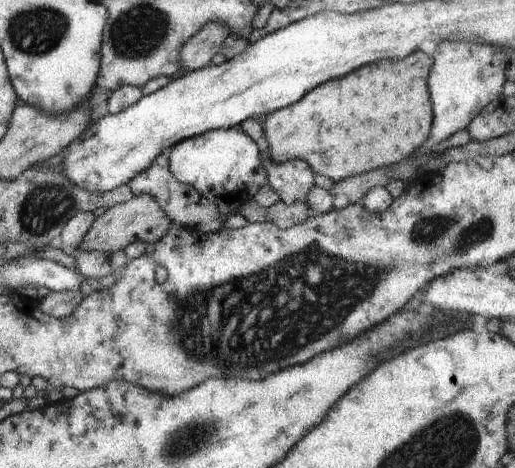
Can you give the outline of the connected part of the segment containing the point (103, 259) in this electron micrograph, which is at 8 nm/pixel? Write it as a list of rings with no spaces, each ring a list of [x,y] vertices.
[[[123,250],[113,253],[77,251],[74,257],[80,274],[94,279],[112,275],[131,261]]]

